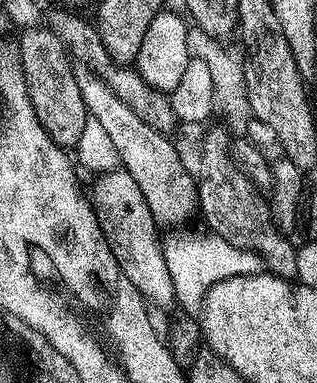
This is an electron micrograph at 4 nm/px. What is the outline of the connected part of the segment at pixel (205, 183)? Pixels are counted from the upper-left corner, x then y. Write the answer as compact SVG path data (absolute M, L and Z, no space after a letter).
M224 125L208 127L204 128L204 130L206 129L205 136L201 139L201 152L197 155L197 171L195 167L195 203L199 209L201 206L201 215L205 218L206 223L204 226L212 234L223 237L223 241L227 241L231 245L248 247L253 250L261 259L264 270L268 274L275 275L279 279L296 280L297 247L289 240L290 236L286 232L280 231L277 224L274 223L270 200L265 200L268 198L253 186L253 182L243 174L240 165L237 164L237 157L233 153L234 136Z

